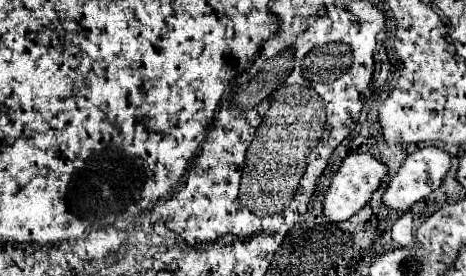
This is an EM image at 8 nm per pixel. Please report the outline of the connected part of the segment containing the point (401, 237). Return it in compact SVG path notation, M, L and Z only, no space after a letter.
M405 212L392 226L392 239L401 247L414 245L413 214Z

